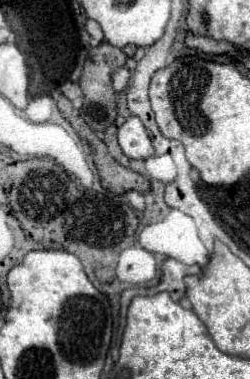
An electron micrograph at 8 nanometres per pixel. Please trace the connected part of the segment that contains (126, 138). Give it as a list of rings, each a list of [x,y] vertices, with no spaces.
[[[136,115],[128,117],[126,123],[120,127],[118,141],[124,155],[130,159],[148,159],[150,155],[154,155],[154,147],[150,143],[146,127]]]

